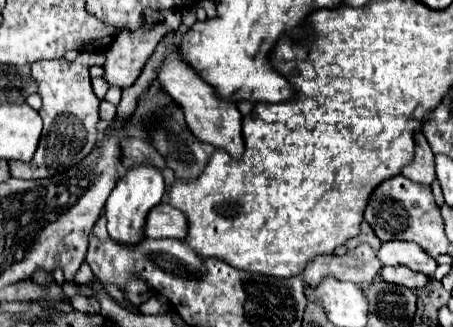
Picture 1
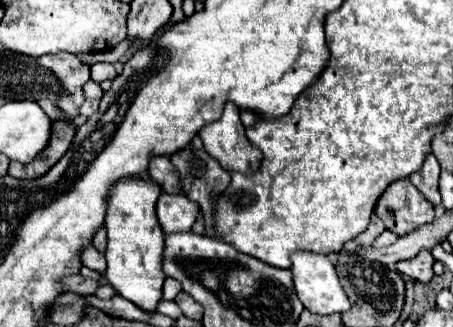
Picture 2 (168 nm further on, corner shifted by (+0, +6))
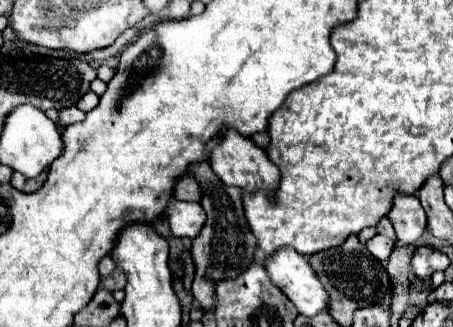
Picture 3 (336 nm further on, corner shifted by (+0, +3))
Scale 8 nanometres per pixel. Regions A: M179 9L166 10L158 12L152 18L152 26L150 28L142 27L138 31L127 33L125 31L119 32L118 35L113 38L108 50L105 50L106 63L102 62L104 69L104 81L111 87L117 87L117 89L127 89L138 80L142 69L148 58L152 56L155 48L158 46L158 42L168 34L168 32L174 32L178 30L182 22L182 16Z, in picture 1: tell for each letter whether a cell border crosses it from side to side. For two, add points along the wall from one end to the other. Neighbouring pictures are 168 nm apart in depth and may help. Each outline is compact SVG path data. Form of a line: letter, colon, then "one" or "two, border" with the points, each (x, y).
A: one

